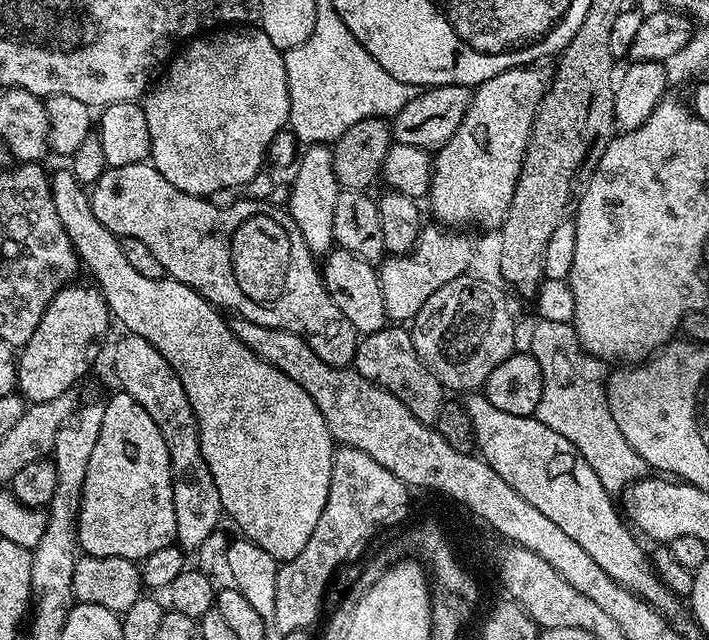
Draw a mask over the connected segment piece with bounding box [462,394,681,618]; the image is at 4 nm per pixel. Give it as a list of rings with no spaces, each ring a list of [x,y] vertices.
[[[468,394],[463,400],[462,408],[468,412],[473,424],[475,447],[479,455],[519,496],[526,498],[526,502],[530,502],[534,510],[542,510],[542,514],[546,514],[546,518],[556,523],[569,538],[574,538],[574,542],[578,542],[578,546],[582,546],[582,550],[586,550],[586,554],[590,554],[590,558],[594,558],[594,562],[598,562],[598,566],[602,566],[602,570],[606,570],[606,574],[614,582],[628,591],[635,592],[668,618],[674,618],[679,614],[681,601],[656,577],[646,548],[644,552],[643,546],[632,537],[633,529],[622,519],[618,508],[616,513],[616,508],[612,505],[613,493],[606,491],[602,482],[598,482],[598,474],[590,470],[590,462],[586,462],[586,458],[578,454],[574,445],[566,442],[562,434],[554,434],[554,430],[550,430],[550,426],[536,419],[535,415],[506,414],[498,410],[498,406],[490,406],[483,394]]]

